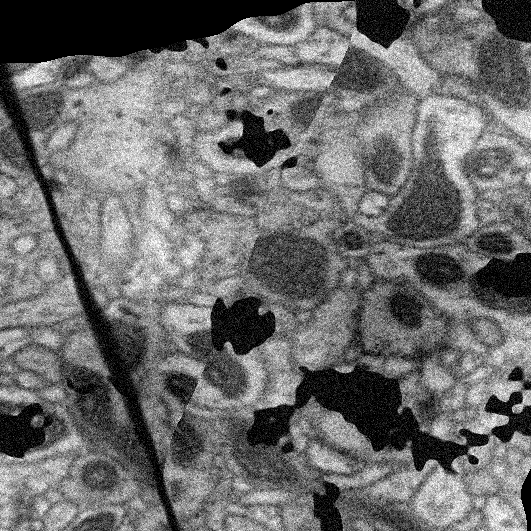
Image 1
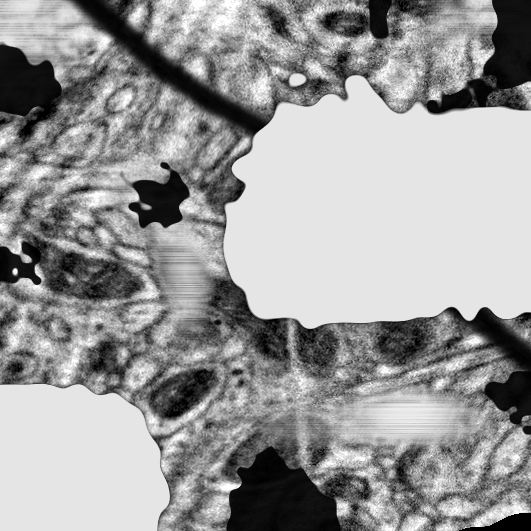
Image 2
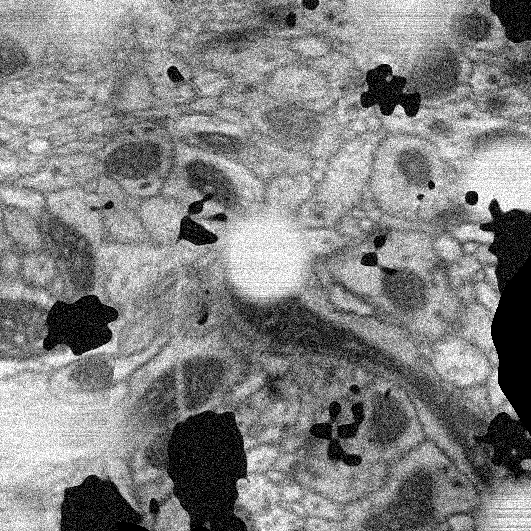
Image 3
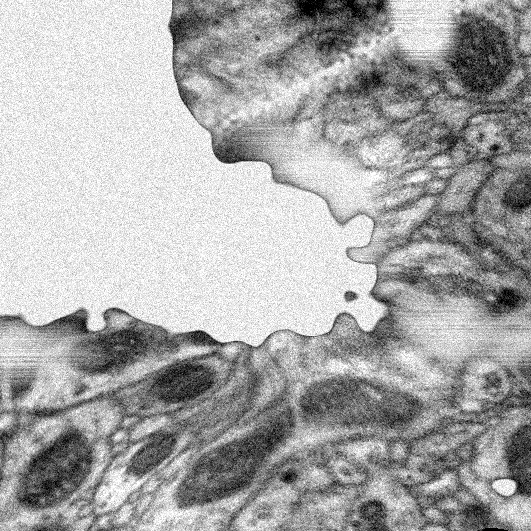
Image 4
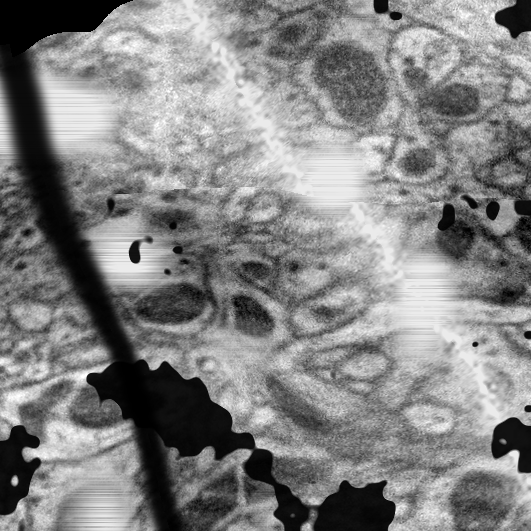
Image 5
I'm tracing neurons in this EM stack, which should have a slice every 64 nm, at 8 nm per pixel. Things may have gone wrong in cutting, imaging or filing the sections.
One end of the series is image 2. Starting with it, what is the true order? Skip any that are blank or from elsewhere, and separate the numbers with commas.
2, 1, 3, 5, 4

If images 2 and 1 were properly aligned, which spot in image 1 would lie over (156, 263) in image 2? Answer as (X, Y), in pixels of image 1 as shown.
(74, 400)

